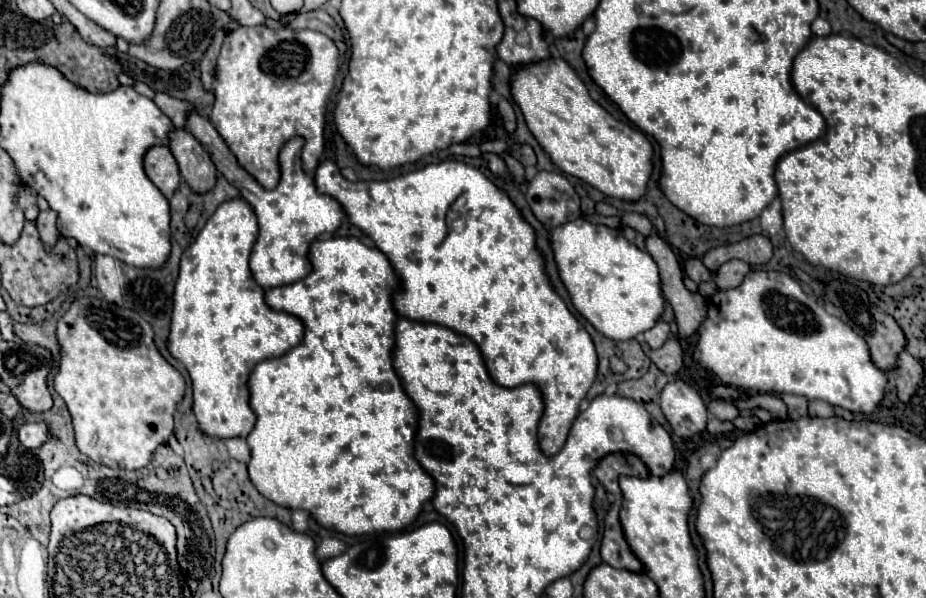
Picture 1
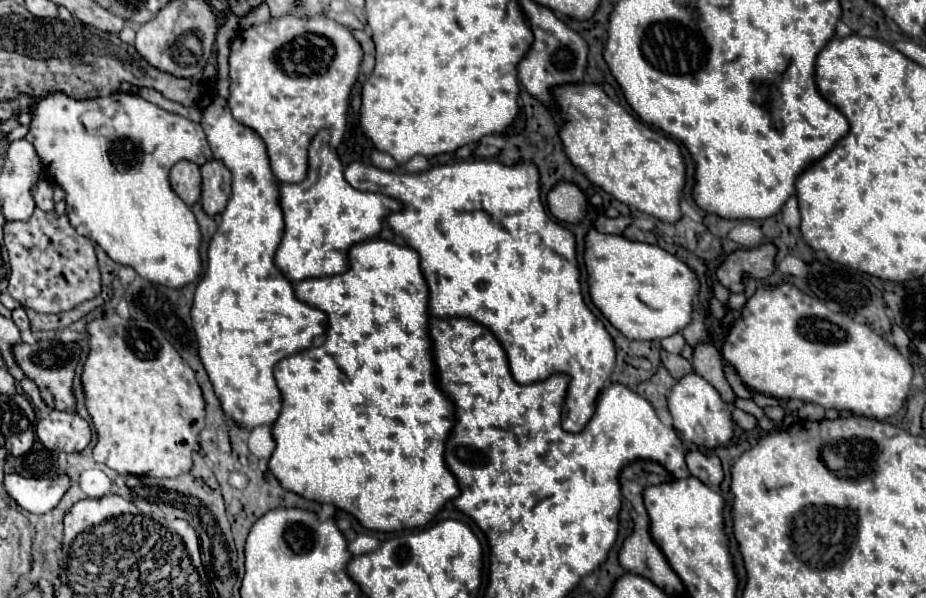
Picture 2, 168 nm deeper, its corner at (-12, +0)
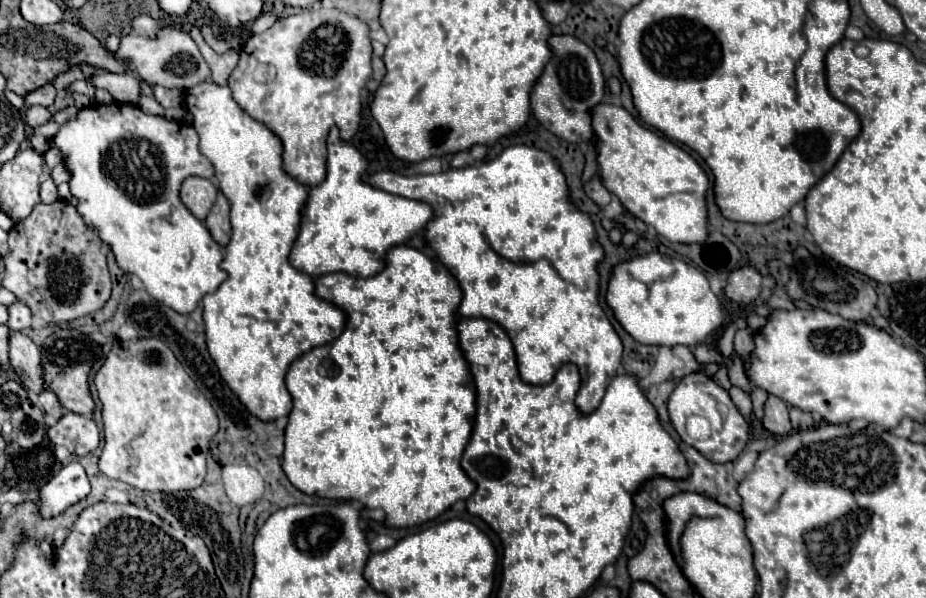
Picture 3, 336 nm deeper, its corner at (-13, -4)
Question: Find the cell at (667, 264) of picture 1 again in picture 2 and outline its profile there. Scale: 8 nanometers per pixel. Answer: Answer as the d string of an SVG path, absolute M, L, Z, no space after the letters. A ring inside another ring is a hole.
M698 344L694 348L694 358L692 358L692 366L696 374L700 374L704 380L708 380L712 386L716 386L716 390L720 392L720 396L732 404L734 402L734 392L728 386L726 378L724 378L724 360L722 354L712 346L712 344Z

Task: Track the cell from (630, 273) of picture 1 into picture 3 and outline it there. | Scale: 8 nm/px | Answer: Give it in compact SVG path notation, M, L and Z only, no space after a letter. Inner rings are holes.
M659 252L639 254L639 256L633 256L629 260L619 262L617 266L613 266L605 300L607 300L609 308L613 310L615 318L619 320L619 324L625 328L625 332L631 334L641 344L655 344L655 346L685 344L685 346L693 348L695 344L705 342L705 338L715 328L719 328L723 322L719 298L711 292L707 278L691 264L671 258L671 256L663 256Z

